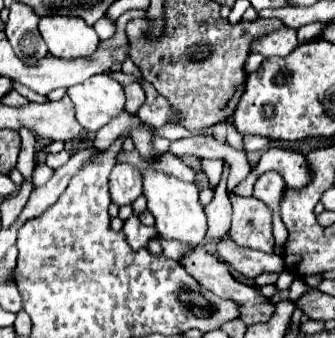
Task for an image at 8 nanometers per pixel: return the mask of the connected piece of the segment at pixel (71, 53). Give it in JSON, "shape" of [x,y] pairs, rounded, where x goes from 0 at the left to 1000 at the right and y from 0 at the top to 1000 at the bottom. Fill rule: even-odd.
{"shape":[[[227,47],[119,53],[113,89],[167,172],[245,172],[287,154],[299,112],[275,77]]]}

